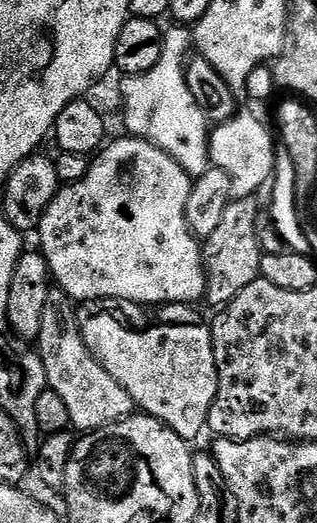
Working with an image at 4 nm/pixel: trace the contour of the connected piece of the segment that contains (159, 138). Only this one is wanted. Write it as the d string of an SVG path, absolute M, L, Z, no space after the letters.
M188 27L172 28L176 29L169 28L164 34L162 59L158 59L150 71L123 78L120 97L124 100L124 125L131 136L152 141L169 153L193 178L197 178L212 165L210 122L186 85L184 66L190 60L190 50L194 45L193 30Z

